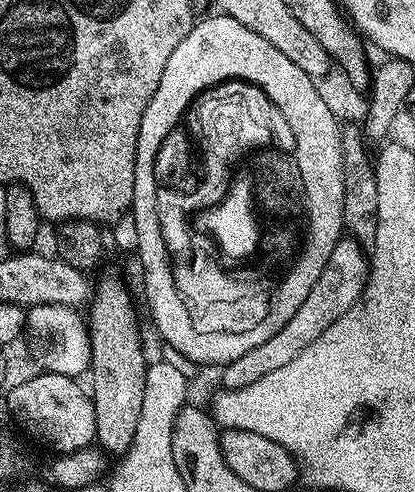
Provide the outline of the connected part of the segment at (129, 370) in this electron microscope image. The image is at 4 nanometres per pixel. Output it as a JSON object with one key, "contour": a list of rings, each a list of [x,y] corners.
{"contour":[[[102,278],[93,287],[92,301],[89,303],[88,329],[90,331],[90,369],[92,386],[90,395],[95,406],[96,442],[109,455],[121,456],[131,446],[140,420],[141,405],[144,402],[144,385],[148,357],[142,351],[142,334],[138,331],[138,314],[134,311],[134,298],[130,290],[118,278]]]}

